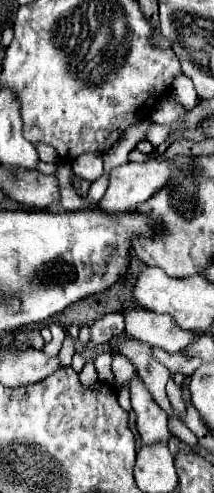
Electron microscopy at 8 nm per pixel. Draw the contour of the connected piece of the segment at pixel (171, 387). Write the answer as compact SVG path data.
M170 377L168 380L166 392L173 408L180 415L183 415L186 411L186 406L182 397L182 388L175 384L173 377Z

